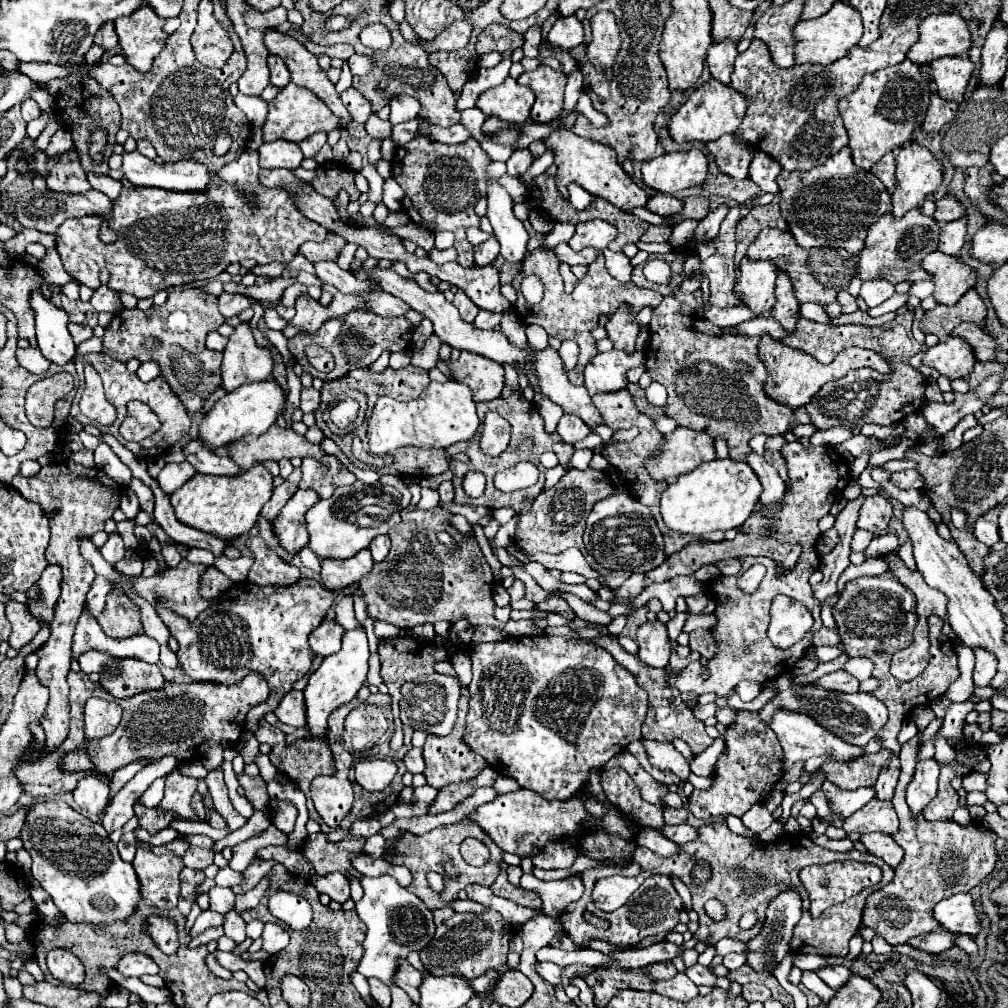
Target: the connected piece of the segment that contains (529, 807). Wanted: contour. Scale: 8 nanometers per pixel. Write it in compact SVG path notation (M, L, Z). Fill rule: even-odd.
M593 769L593 773L589 773L589 781L581 789L581 795L571 797L569 801L545 801L541 795L529 789L519 789L515 793L497 795L491 803L485 803L477 811L473 811L471 819L477 821L487 831L487 835L491 835L493 841L497 841L497 845L503 851L515 853L519 857L533 857L533 853L545 849L549 841L561 841L561 839L573 841L573 847L579 849L581 839L587 833L595 833L595 831L603 831L607 835L631 841L635 837L633 821L625 817L625 813L619 813L619 809L613 807L611 801L607 801L601 789L601 773L603 769ZM587 797L595 797L605 805L605 813L601 817L593 817L593 813L585 809Z

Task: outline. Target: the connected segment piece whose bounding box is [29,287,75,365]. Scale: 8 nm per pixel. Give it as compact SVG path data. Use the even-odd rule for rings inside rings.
M41 287L33 289L29 295L31 309L35 311L35 329L41 353L57 365L63 365L75 357L75 343L69 335L69 315L59 309L41 293Z

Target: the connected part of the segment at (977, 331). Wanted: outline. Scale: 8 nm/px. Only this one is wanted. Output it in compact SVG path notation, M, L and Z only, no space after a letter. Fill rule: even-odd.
M961 323L953 331L953 335L961 335L961 337L965 337L971 343L971 347L975 349L977 361L983 361L985 363L985 361L997 359L997 343L991 337L991 333L985 331L983 327L979 327L975 323Z

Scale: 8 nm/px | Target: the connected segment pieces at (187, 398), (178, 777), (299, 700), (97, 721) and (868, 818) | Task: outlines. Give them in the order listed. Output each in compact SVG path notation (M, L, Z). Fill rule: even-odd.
M201 287L175 289L169 293L165 305L153 305L147 311L123 309L113 317L103 335L103 353L113 359L141 359L155 361L161 367L161 377L171 385L173 393L181 399L189 413L203 411L209 395L221 387L221 361L223 353L205 347L205 337L223 323L223 315L217 311L217 297L205 293ZM143 339L161 339L161 349L155 353L145 351Z
M175 767L171 773L165 775L165 795L157 805L157 809L169 809L177 813L181 819L197 821L197 817L193 817L193 807L191 807L193 793L197 793L197 779L183 775Z
M291 689L279 703L279 707L275 709L275 715L279 717L279 721L293 725L293 727L305 727L305 699L303 699L303 691L295 691Z
M91 697L85 707L85 735L87 739L101 739L115 731L115 717L121 717L121 707L115 701Z
M873 799L863 809L853 813L851 817L847 817L843 827L847 833L851 833L851 831L859 831L859 833L881 831L881 833L893 835L899 827L899 819L897 819L897 813L895 813L891 801Z

